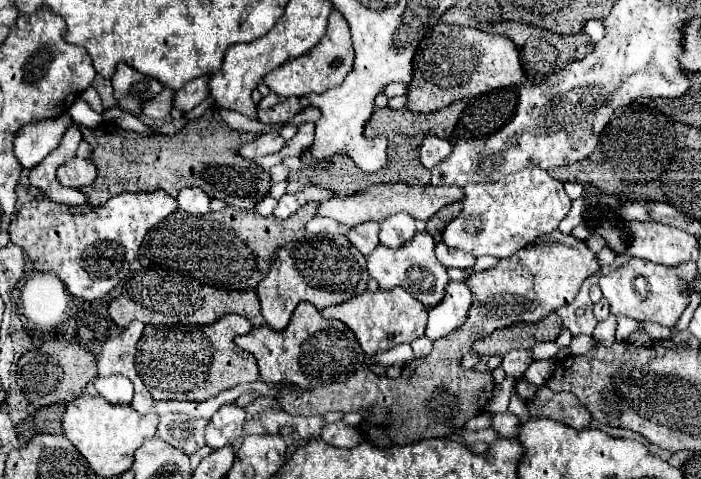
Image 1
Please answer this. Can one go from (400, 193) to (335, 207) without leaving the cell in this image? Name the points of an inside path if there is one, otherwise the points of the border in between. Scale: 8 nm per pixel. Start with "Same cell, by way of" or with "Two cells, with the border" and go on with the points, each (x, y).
Same cell, by way of (369, 203)

